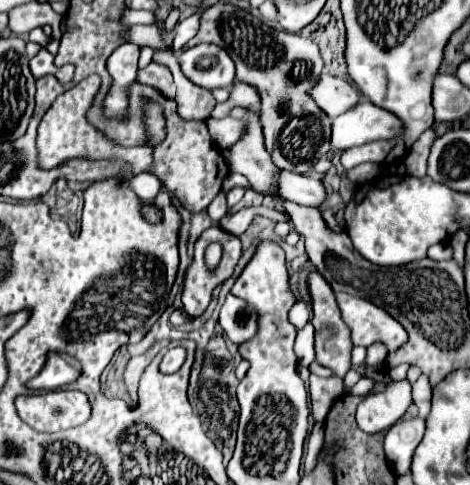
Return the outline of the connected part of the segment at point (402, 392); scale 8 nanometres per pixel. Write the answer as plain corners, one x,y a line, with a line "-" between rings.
384,364
368,368
366,377
388,384
386,392
364,396
356,410
358,428
362,428
368,434
374,434
380,430
388,430
392,424
396,424
414,400
410,382
408,380
392,382
388,378
388,368

